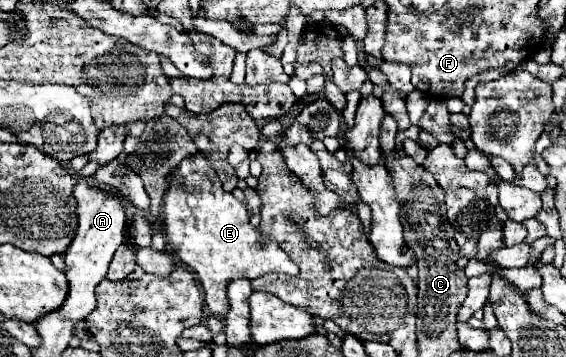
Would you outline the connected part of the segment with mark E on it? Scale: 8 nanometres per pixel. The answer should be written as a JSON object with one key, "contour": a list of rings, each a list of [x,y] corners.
{"contour":[[[202,153],[184,159],[172,173],[170,189],[164,195],[164,227],[170,253],[198,273],[206,305],[218,317],[228,313],[226,289],[230,281],[240,277],[252,281],[266,273],[298,275],[298,265],[290,261],[276,241],[260,241],[262,233],[248,221],[248,207],[222,189],[216,171]]]}

